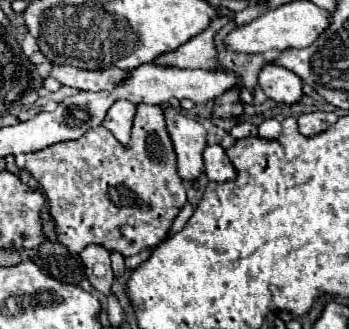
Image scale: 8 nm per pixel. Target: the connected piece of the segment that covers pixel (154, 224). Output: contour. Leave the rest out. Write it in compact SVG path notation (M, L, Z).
M136 106L136 120L128 146L122 146L110 134L110 130L100 125L88 130L78 140L58 142L46 150L30 154L18 154L16 164L18 168L26 168L42 184L44 194L48 194L50 214L56 222L58 242L64 244L72 254L80 254L88 244L100 244L110 252L116 250L128 258L142 252L144 248L158 246L166 238L172 220L186 204L186 190L182 178L176 172L176 154L166 130L162 106Z

